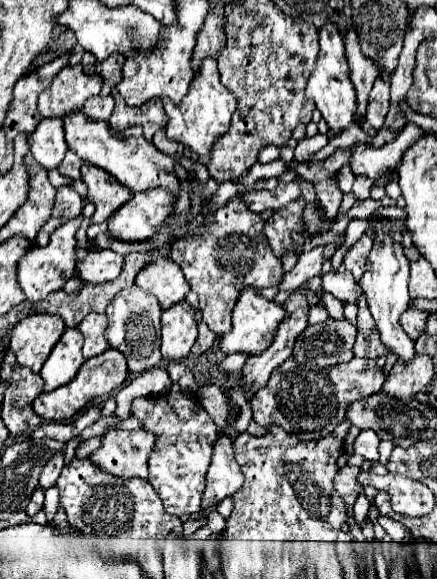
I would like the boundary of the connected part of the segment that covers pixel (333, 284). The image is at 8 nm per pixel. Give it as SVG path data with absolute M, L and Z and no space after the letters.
M326 260L322 265L320 277L322 277L322 291L332 293L340 301L356 303L358 295L362 295L360 285L354 281L352 273L344 265L340 265L338 269L332 269L332 263Z

